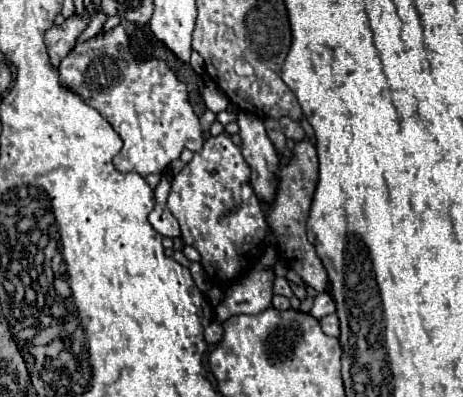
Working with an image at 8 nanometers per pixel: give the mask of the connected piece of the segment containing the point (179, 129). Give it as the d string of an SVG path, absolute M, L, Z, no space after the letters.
M121 23L117 27L113 27L111 31L105 31L83 43L77 43L75 49L61 61L59 75L61 75L61 83L65 87L79 93L81 99L87 105L95 107L121 135L123 149L113 159L113 165L117 171L121 171L121 173L137 171L141 177L147 177L149 173L163 173L171 161L179 159L183 149L201 151L203 131L201 131L201 123L189 103L187 85L183 81L179 81L177 75L161 59L149 59L149 61L137 63L129 51L129 37Z

